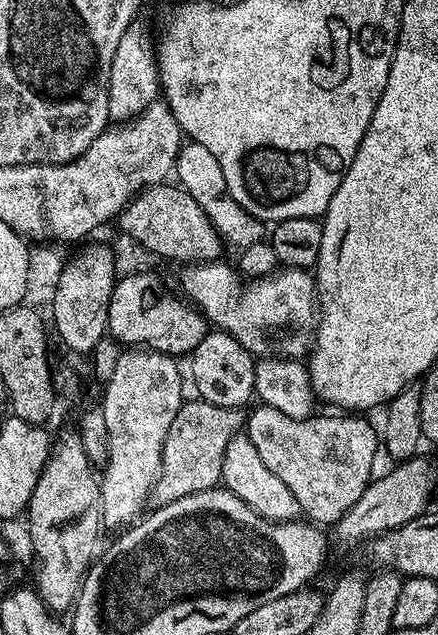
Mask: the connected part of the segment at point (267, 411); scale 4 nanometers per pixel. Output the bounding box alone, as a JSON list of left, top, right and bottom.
[245,404,381,523]

